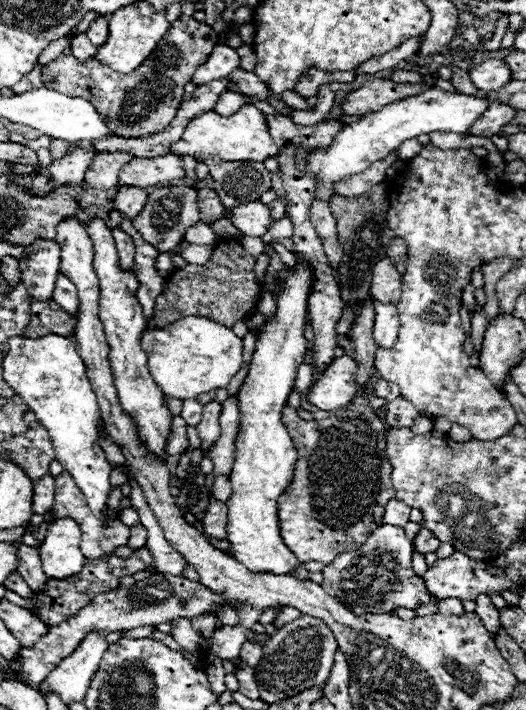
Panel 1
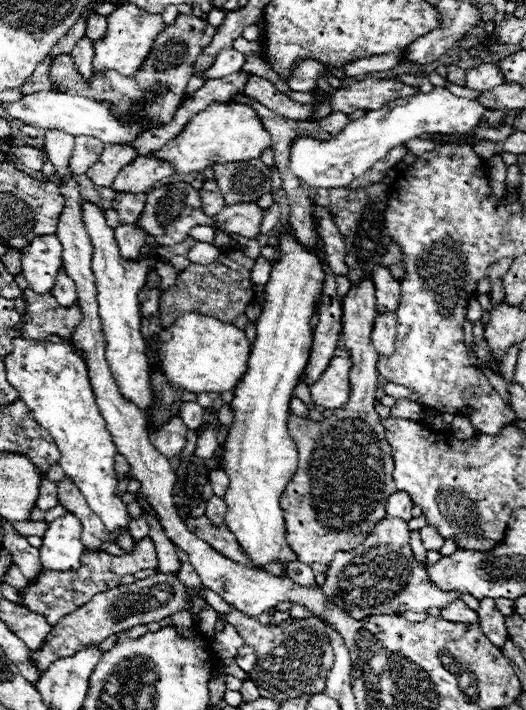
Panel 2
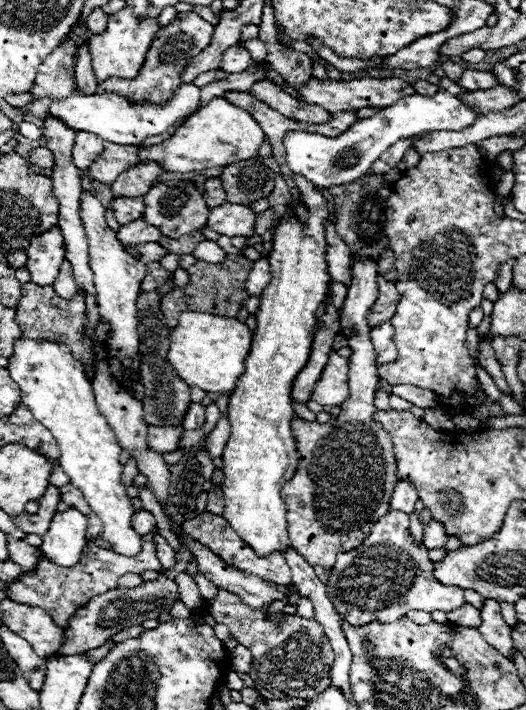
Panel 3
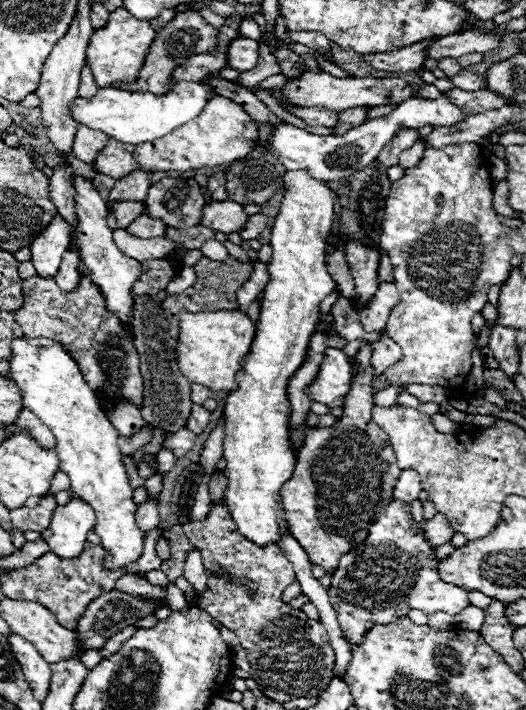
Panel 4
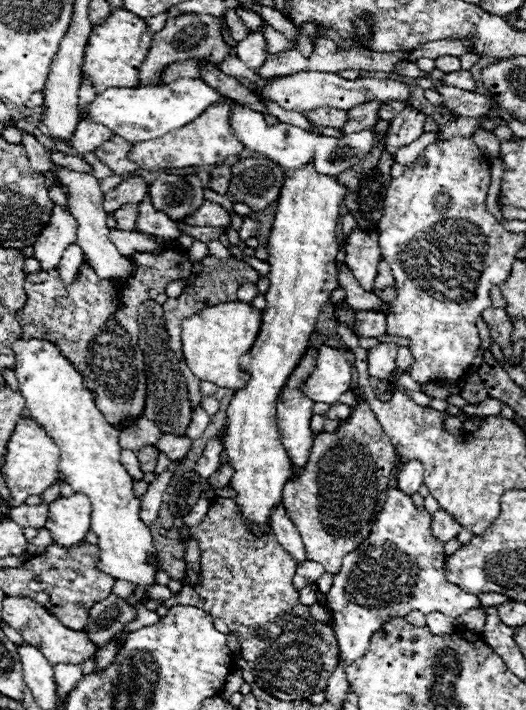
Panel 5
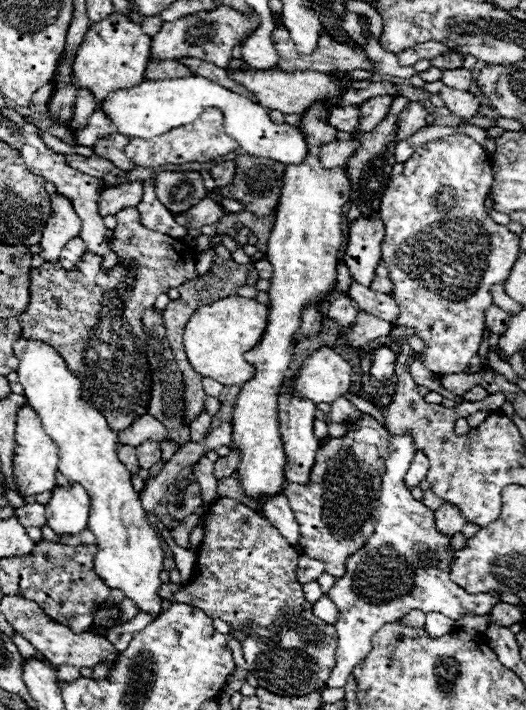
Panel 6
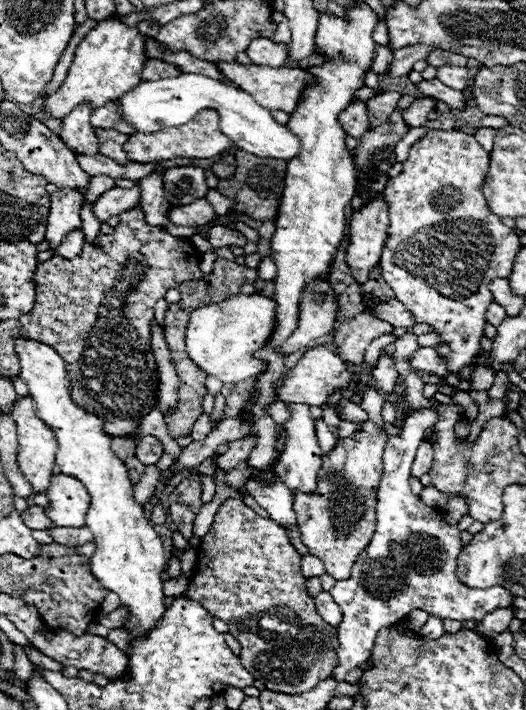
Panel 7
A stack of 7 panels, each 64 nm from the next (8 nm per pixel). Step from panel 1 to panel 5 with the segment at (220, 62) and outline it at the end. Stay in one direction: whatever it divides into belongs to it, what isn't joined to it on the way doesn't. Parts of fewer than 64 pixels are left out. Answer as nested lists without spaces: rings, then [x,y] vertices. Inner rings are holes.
[[[262,32],[250,34],[248,38],[244,38],[242,42],[236,44],[236,58],[246,64],[248,68],[258,68],[262,66],[264,58],[266,58],[266,40],[262,36]]]

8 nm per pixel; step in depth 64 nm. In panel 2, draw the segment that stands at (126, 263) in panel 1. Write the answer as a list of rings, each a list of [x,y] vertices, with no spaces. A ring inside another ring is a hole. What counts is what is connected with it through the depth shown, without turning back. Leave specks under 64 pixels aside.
[[[122,224],[118,228],[114,228],[114,238],[120,246],[120,254],[124,254],[124,258],[128,260],[136,260],[138,258],[138,250],[144,242],[154,244],[154,238],[144,238],[144,232],[134,226],[134,224]]]

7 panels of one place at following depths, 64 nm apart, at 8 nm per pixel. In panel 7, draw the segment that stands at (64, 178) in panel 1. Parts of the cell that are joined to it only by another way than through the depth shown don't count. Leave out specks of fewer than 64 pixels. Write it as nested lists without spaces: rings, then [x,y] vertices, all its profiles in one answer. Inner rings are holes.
[[[108,102],[102,108],[96,108],[90,116],[90,122],[92,122],[94,132],[102,128],[102,130],[118,130],[122,134],[132,134],[132,128],[120,120],[120,114],[116,112],[114,102]]]

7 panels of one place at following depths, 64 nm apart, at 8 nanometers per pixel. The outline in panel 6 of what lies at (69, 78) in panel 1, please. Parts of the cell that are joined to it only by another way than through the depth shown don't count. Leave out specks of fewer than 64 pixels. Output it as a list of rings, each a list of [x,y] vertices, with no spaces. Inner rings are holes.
[[[220,6],[214,12],[198,12],[188,14],[172,22],[164,22],[160,32],[152,36],[152,50],[150,60],[178,60],[178,58],[204,58],[220,68],[224,68],[232,60],[232,48],[246,40],[258,28],[258,16],[246,18],[238,14],[230,6]]]

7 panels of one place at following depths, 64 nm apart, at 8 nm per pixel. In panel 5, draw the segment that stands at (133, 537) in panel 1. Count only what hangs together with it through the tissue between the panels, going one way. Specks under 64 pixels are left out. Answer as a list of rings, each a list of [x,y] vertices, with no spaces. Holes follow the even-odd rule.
[[[176,460],[164,474],[160,474],[160,478],[148,486],[148,492],[140,500],[140,518],[144,518],[144,522],[148,522],[148,526],[158,518],[158,510],[160,510],[160,504],[162,504],[160,496],[166,490],[166,486],[172,478],[172,472],[178,464],[180,464],[180,460]]]

